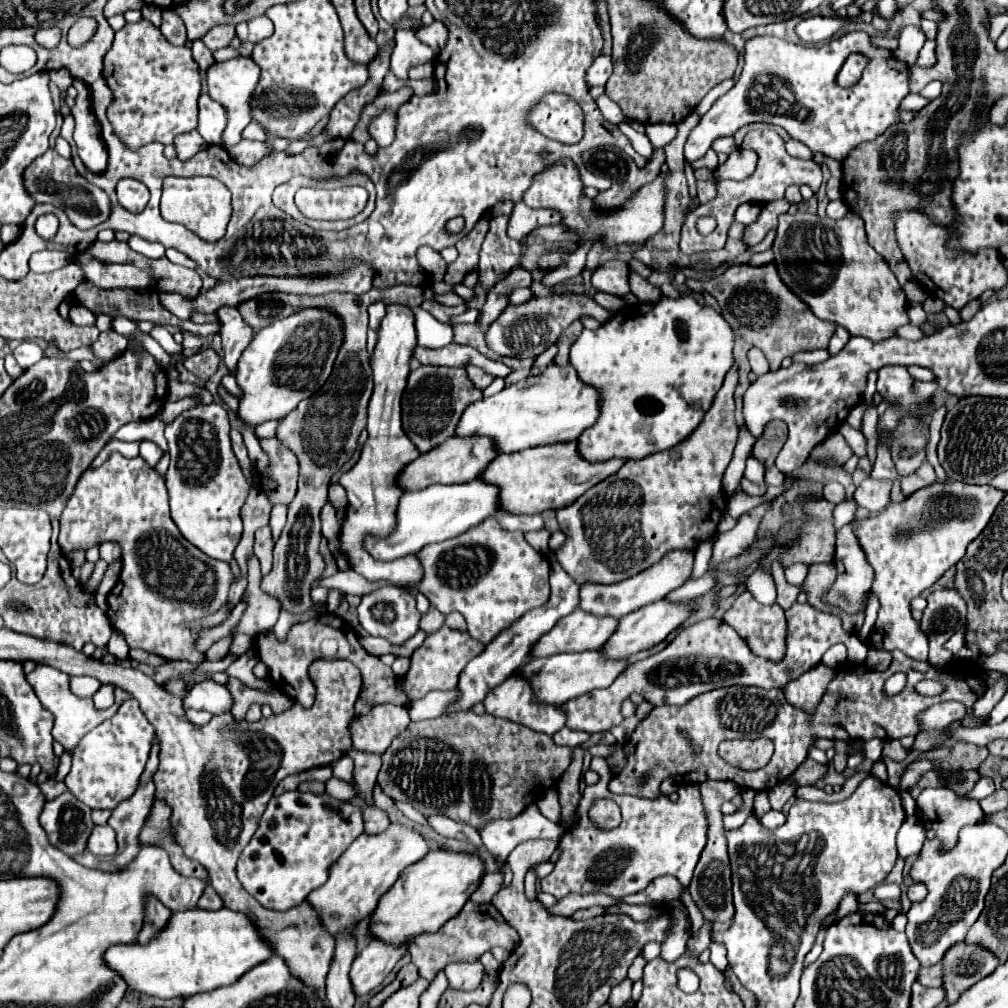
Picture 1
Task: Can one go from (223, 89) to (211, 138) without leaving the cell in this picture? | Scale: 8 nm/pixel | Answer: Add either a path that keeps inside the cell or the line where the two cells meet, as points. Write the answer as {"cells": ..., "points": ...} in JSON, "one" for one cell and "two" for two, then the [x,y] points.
{"cells":"two","points":[[208,92],[208,95],[214,101],[221,103],[227,111],[228,122],[226,130],[222,135],[222,146]]}

